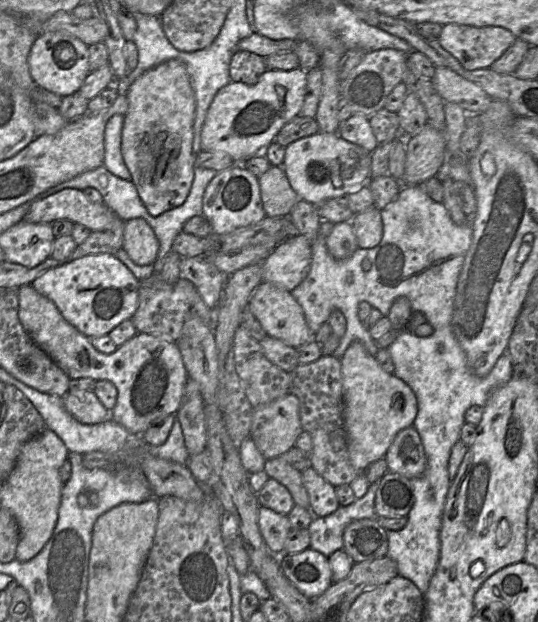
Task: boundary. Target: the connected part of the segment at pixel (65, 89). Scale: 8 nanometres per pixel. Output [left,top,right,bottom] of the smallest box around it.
[28,31,89,97]

